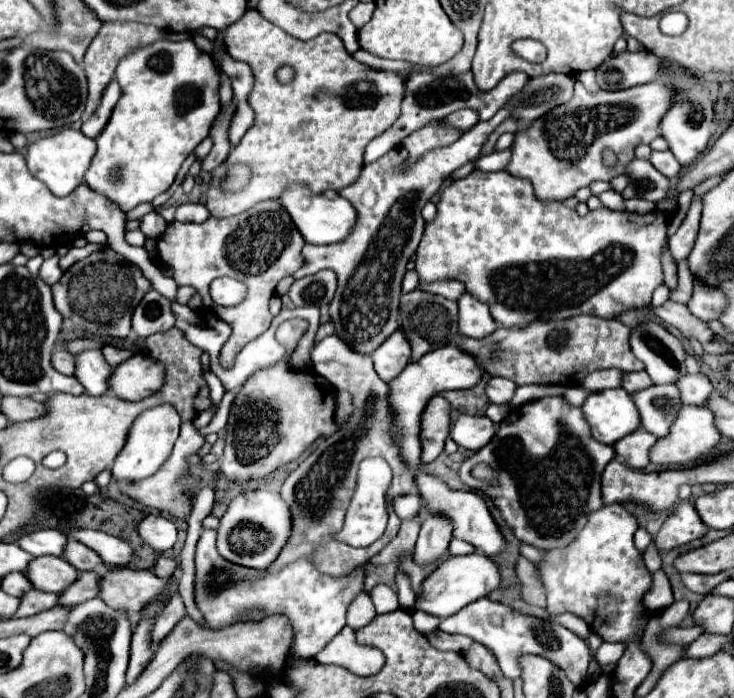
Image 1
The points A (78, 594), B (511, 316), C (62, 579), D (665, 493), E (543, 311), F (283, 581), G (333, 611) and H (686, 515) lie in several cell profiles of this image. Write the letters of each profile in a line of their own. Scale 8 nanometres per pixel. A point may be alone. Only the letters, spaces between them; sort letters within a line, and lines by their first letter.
A
B E
C
D
F G
H

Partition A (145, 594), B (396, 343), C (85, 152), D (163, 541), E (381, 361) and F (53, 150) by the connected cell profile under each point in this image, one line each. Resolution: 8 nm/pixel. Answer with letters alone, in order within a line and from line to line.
A
B E
C F
D

